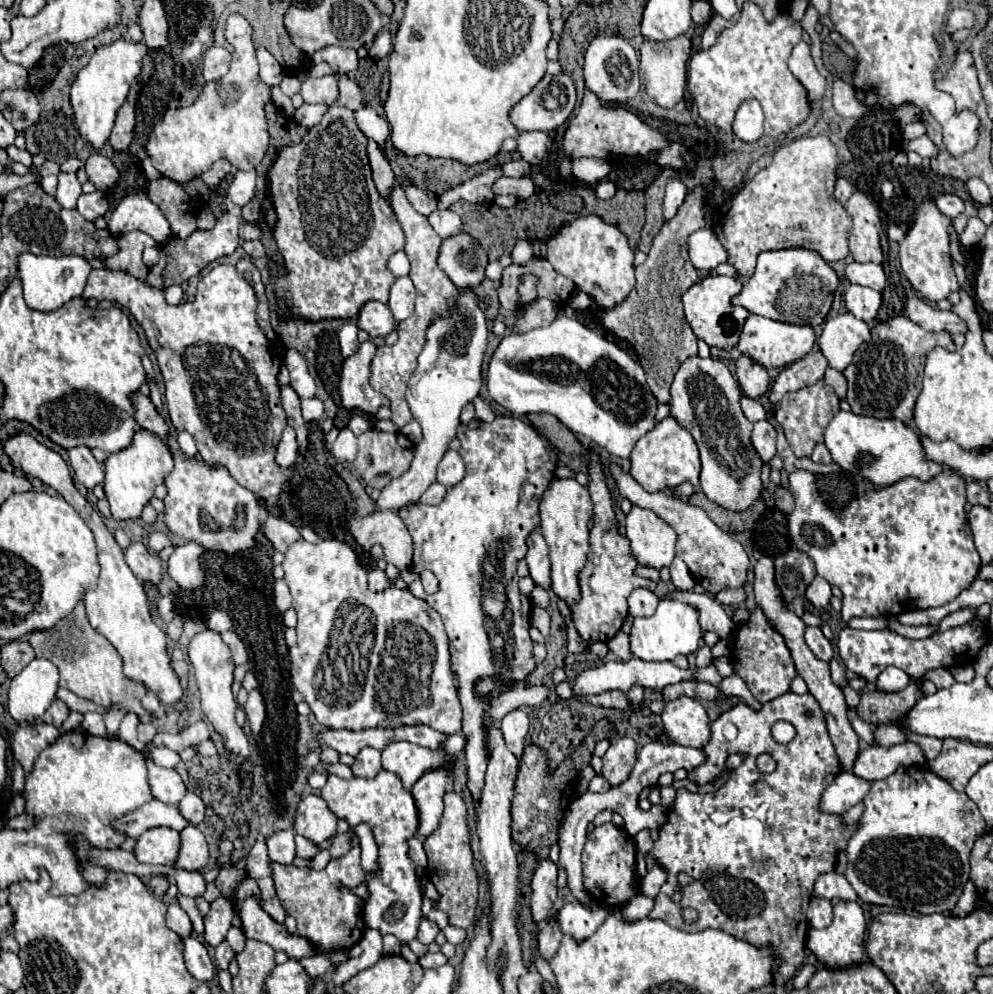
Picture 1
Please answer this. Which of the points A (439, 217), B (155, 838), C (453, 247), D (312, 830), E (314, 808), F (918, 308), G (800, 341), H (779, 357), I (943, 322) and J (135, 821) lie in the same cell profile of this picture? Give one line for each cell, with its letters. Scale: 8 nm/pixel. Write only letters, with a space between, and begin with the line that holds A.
A
B
C
D E
F I
G H
J

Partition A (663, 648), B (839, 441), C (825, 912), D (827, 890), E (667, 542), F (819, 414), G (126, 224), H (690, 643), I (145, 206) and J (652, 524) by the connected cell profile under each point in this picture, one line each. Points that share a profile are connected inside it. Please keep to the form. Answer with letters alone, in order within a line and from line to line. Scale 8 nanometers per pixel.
A H
B
C
D
E J
F
G I

